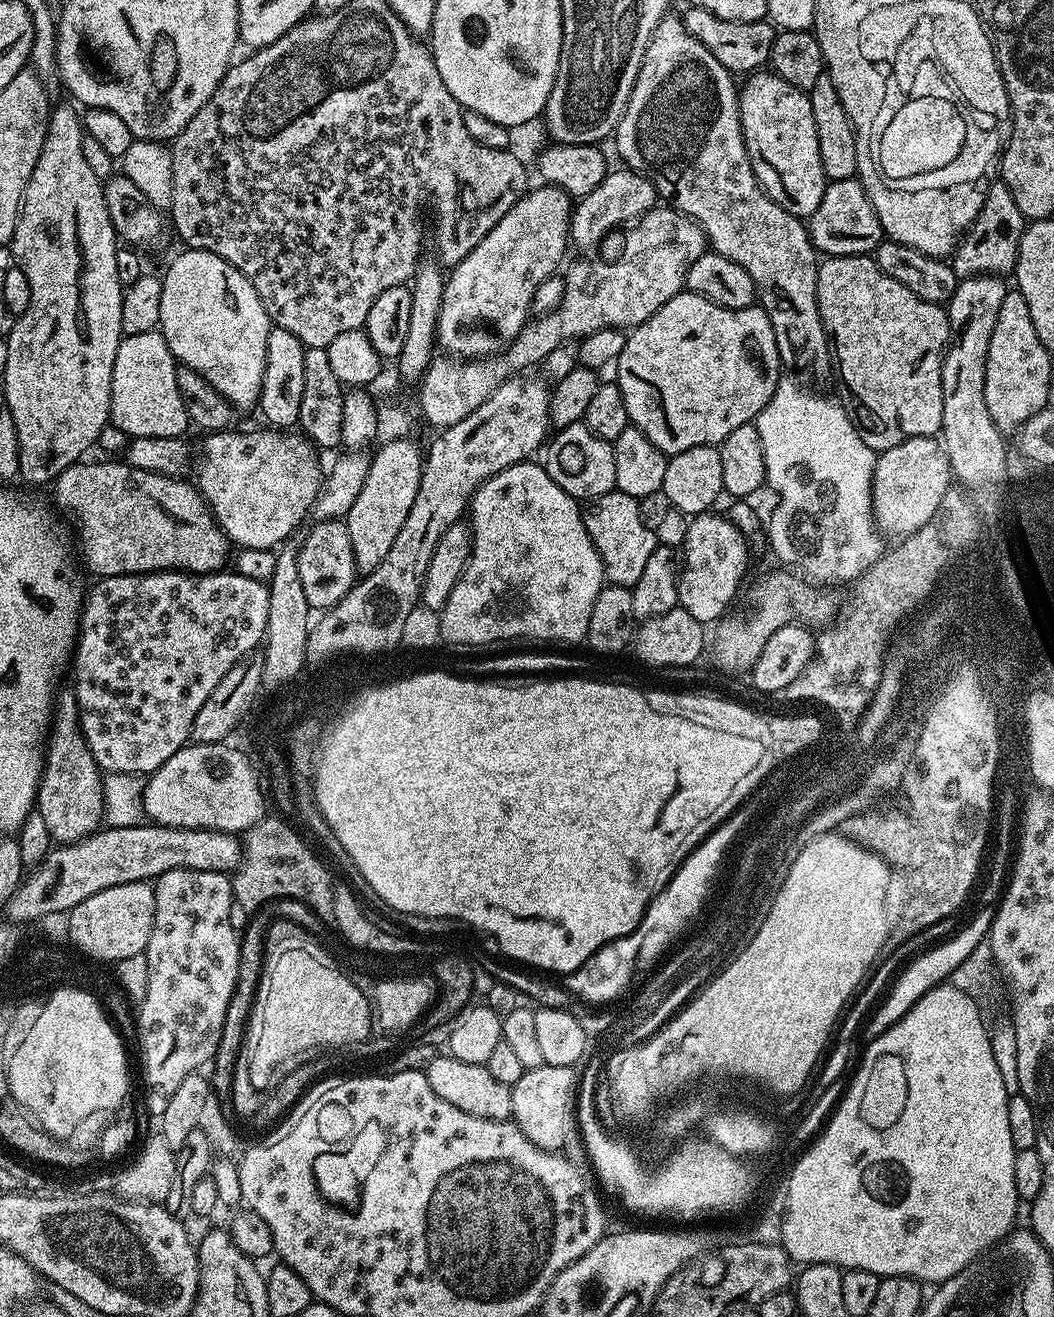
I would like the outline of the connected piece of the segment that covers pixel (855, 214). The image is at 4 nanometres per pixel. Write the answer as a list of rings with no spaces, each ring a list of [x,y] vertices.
[[[859,179],[834,180],[824,185],[822,202],[807,221],[806,227],[817,253],[830,256],[863,256],[871,253],[885,239],[878,214]]]

